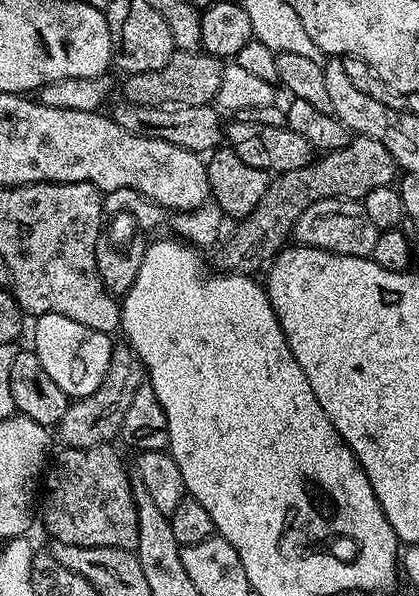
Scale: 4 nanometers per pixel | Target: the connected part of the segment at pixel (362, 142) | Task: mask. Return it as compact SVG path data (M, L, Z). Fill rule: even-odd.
M355 134L348 144L341 146L341 150L320 155L312 159L310 164L301 166L301 170L278 173L268 183L265 194L261 194L261 202L257 202L252 212L236 223L239 225L235 233L227 241L222 241L223 249L215 260L219 267L216 269L227 274L255 274L258 268L266 269L288 243L297 218L301 218L301 214L309 210L313 202L329 198L362 202L369 190L377 190L377 186L386 184L394 185L397 180L395 172L397 165L393 154L389 154L389 150L385 150L377 138Z

